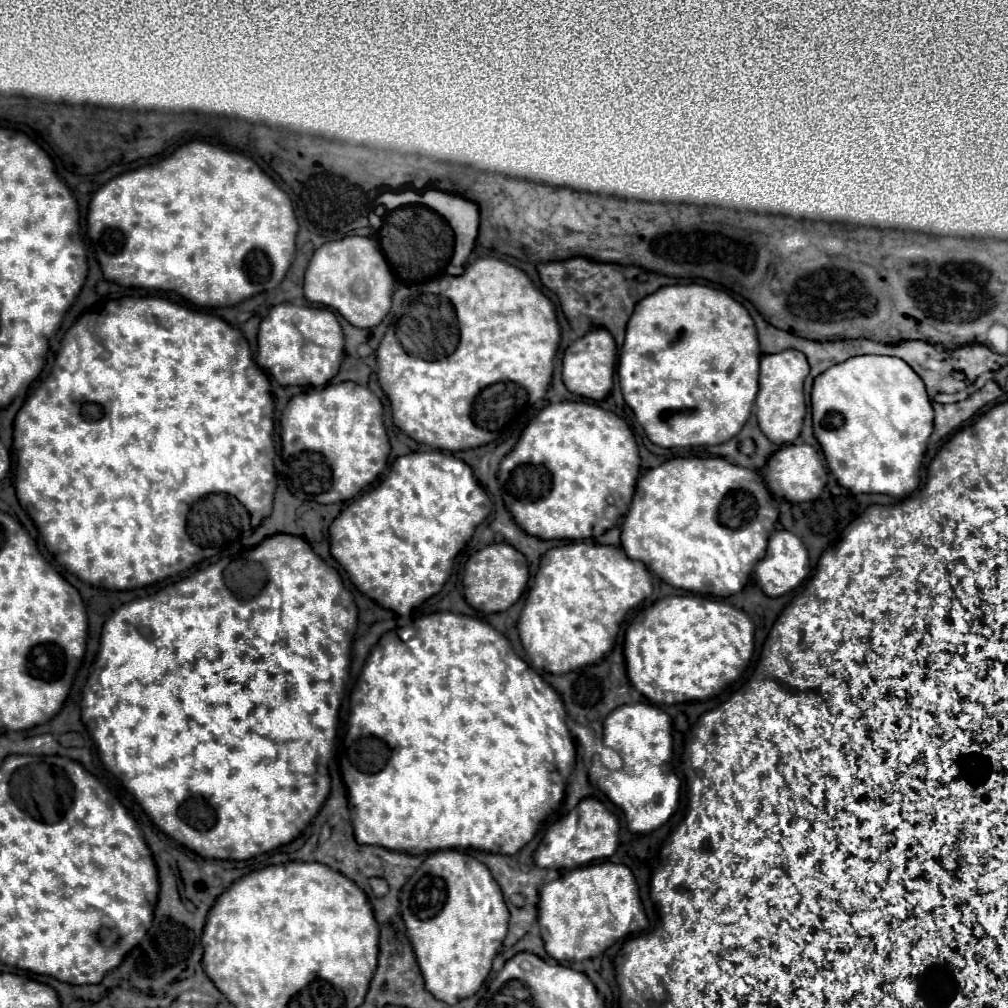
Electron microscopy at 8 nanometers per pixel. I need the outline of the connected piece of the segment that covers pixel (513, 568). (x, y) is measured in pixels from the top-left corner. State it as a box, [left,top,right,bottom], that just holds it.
[463,543,529,615]

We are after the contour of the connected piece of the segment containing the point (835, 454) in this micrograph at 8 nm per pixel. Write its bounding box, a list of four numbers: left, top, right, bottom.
[811,355,933,497]

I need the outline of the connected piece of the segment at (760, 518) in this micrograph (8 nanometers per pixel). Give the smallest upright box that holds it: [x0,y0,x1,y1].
[621,457,779,597]

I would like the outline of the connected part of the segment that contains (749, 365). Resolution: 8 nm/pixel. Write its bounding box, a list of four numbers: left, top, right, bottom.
[617,285,759,449]

